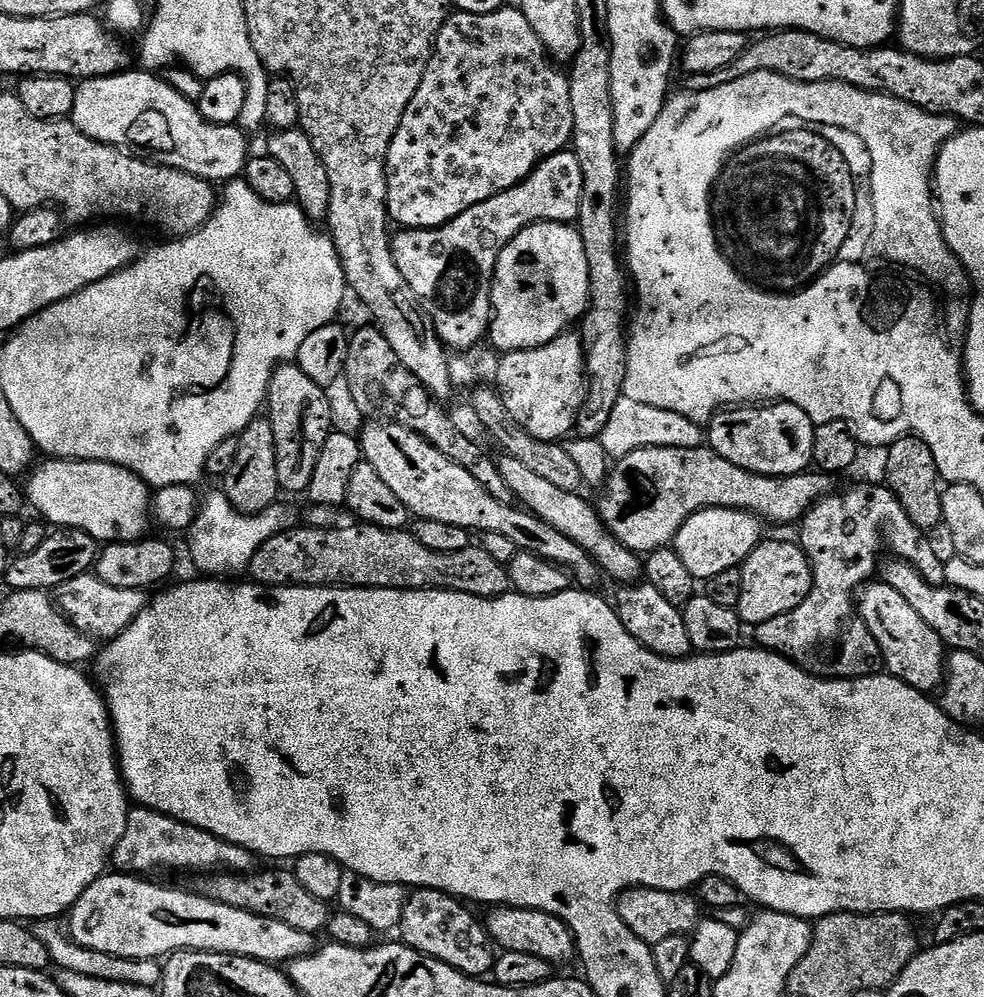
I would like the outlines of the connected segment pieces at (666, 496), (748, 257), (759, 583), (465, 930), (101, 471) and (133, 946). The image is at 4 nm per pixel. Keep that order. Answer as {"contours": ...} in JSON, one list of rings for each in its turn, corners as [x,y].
{"contours":[[[[707,446],[698,448],[639,448],[630,454],[619,457],[611,465],[608,473],[608,479],[603,485],[604,497],[598,503],[598,511],[600,513],[600,521],[607,526],[609,533],[618,542],[622,542],[622,546],[626,546],[632,552],[637,554],[647,554],[658,550],[659,548],[669,547],[675,541],[678,530],[682,530],[685,522],[694,514],[698,514],[707,508],[737,508],[743,512],[750,512],[753,516],[759,518],[761,521],[767,522],[769,520],[772,524],[792,524],[804,519],[804,515],[811,510],[816,503],[822,498],[831,496],[833,492],[837,491],[838,484],[835,484],[833,477],[827,472],[819,470],[809,470],[799,476],[763,476],[762,474],[754,474],[750,470],[742,470],[742,466],[734,466],[734,462],[726,462],[726,458],[722,458],[718,453],[713,452]]],[[[784,136],[784,140],[768,140],[768,144],[756,144],[756,148],[748,148],[744,156],[729,156],[732,164],[726,166],[723,171],[723,180],[718,182],[719,193],[715,196],[716,211],[720,212],[720,219],[723,226],[718,229],[725,235],[725,243],[728,252],[735,257],[735,265],[741,273],[753,285],[759,286],[764,290],[771,290],[778,294],[781,288],[792,288],[798,283],[812,276],[813,272],[819,272],[828,260],[832,259],[833,253],[837,252],[842,242],[845,241],[844,232],[848,233],[848,212],[852,212],[852,184],[848,184],[848,172],[844,172],[844,164],[840,164],[840,156],[824,144],[824,140],[816,140],[816,136]]],[[[761,539],[760,545],[756,547],[744,559],[740,568],[742,574],[742,594],[736,603],[736,614],[745,625],[755,626],[762,622],[770,622],[770,618],[778,618],[778,614],[792,612],[804,601],[812,589],[812,564],[799,543],[787,544],[784,540]]],[[[418,888],[409,895],[402,910],[398,936],[409,948],[418,950],[423,956],[446,962],[454,970],[473,978],[484,978],[493,971],[497,953],[488,929],[476,921],[473,909],[455,896],[433,888]]],[[[48,458],[43,462],[45,464],[37,463],[27,477],[27,480],[29,480],[28,488],[26,484],[26,500],[31,507],[33,504],[45,516],[43,519],[49,525],[52,523],[52,526],[60,530],[77,528],[93,536],[97,542],[138,540],[147,533],[144,531],[147,530],[148,524],[150,525],[150,489],[133,472],[117,464],[107,464],[97,460],[58,460]]],[[[136,874],[99,876],[67,913],[67,935],[86,950],[126,960],[155,961],[182,951],[217,952],[227,956],[245,956],[263,964],[287,966],[298,958],[309,956],[318,947],[313,936],[294,930],[294,926],[286,926],[286,922],[278,922],[278,918],[259,916],[209,900],[195,891],[163,888],[148,880],[151,879]]]]}

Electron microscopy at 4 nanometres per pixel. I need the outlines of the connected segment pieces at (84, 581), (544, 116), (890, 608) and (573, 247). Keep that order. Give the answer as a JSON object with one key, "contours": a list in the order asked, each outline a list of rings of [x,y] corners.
{"contours":[[[[95,574],[70,578],[54,589],[56,607],[82,634],[97,642],[117,640],[124,631],[142,614],[150,599],[144,590],[122,590],[118,586],[106,586]]],[[[505,6],[496,12],[487,12],[486,14],[453,11],[442,26],[436,39],[436,45],[432,48],[428,73],[422,78],[422,86],[418,86],[414,98],[410,98],[408,108],[402,114],[402,122],[390,142],[387,158],[388,215],[395,223],[397,220],[400,223],[399,227],[404,230],[409,228],[440,228],[454,218],[458,218],[458,214],[486,202],[491,196],[497,196],[500,192],[518,186],[518,182],[525,180],[546,157],[567,149],[571,145],[573,130],[574,106],[570,106],[568,77],[559,67],[550,63],[550,57],[544,51],[544,44],[538,38],[538,34],[534,34],[530,22],[519,7]]],[[[883,582],[869,583],[859,593],[858,615],[874,638],[879,659],[888,667],[885,668],[887,675],[925,694],[935,693],[941,687],[942,669],[946,664],[944,639],[915,613],[914,606],[910,606],[902,594]]],[[[568,222],[531,224],[502,249],[496,263],[490,344],[492,340],[501,353],[542,346],[583,317],[589,298],[590,266],[579,227]]]]}

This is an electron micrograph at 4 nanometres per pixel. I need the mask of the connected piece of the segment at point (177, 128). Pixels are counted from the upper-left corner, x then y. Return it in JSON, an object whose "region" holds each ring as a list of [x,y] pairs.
{"region":[[[129,70],[117,76],[95,76],[93,80],[83,81],[76,90],[70,117],[72,123],[83,136],[91,140],[143,154],[149,161],[164,164],[167,168],[177,168],[209,182],[237,179],[250,159],[248,140],[239,132],[241,129],[230,124],[208,123],[193,101],[191,104],[178,89],[171,88],[166,81],[156,76],[159,75],[148,70]]]}

